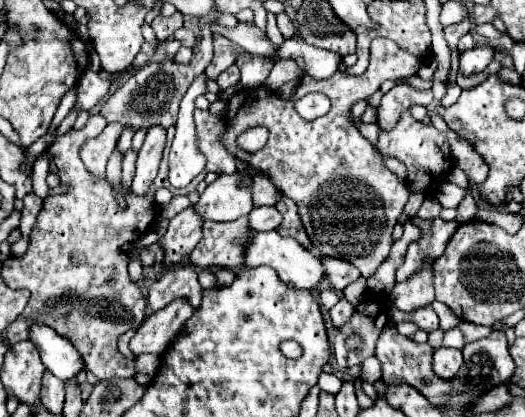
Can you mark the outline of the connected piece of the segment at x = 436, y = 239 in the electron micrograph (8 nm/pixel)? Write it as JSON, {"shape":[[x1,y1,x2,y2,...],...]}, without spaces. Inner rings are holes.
{"shape":[[437,217,433,220,421,220,415,218,415,224,423,231,424,238,421,242,413,242,407,250,407,256,397,270,397,280,405,282,415,274,425,260,435,260,443,254,451,236,457,230,459,223,455,220,444,221]]}

